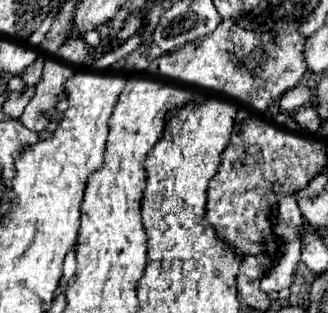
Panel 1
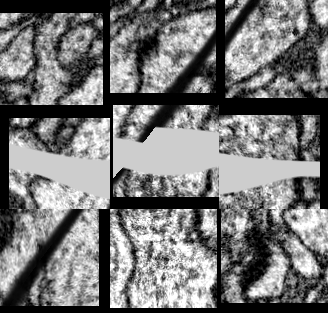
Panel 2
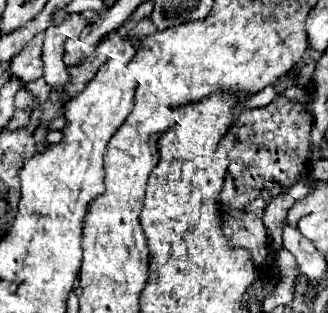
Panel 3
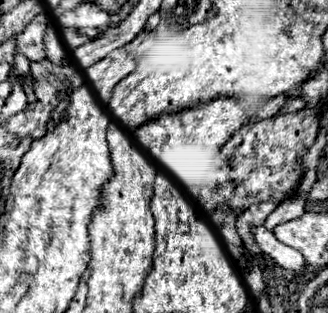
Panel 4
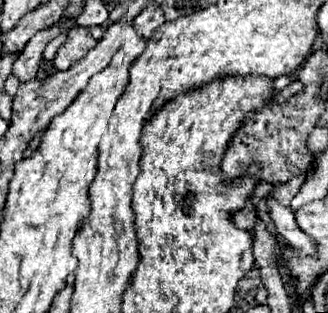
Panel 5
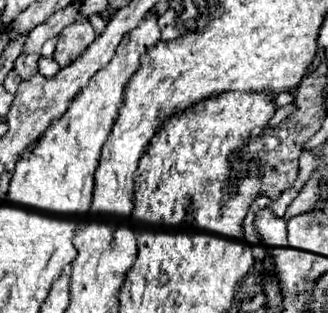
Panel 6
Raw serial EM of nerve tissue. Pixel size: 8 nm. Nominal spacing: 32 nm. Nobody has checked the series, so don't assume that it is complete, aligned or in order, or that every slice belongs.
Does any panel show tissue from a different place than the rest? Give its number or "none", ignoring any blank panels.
none

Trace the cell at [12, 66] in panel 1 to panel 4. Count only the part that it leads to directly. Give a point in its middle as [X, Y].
[30, 43]

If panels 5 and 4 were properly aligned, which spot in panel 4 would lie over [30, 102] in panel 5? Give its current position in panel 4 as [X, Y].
[47, 78]

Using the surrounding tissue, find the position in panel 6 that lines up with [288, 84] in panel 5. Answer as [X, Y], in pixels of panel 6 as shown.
[284, 104]

